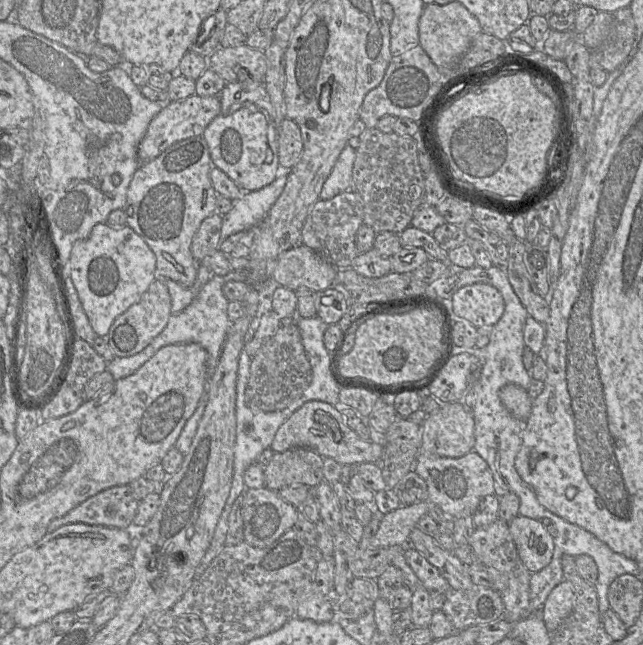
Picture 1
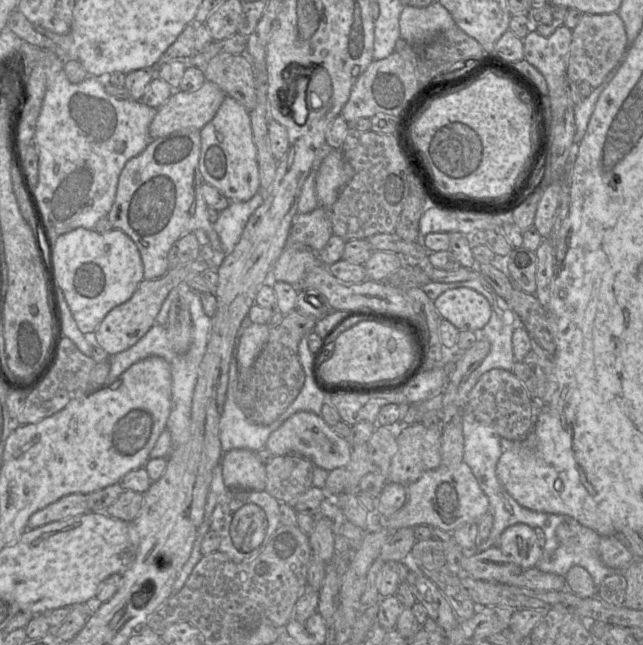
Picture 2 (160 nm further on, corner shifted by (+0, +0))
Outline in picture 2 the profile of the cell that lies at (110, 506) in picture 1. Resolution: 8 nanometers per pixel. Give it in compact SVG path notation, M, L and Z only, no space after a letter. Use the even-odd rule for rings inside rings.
M69 494L32 514L27 527L28 529L34 529L54 521L65 520L88 512L91 511L88 507L86 494Z

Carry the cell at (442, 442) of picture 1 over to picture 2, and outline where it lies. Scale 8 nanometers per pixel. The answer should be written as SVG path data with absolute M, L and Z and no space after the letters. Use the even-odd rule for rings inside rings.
M414 423L396 432L398 449L392 458L388 482L409 486L424 472L441 465L442 430Z

